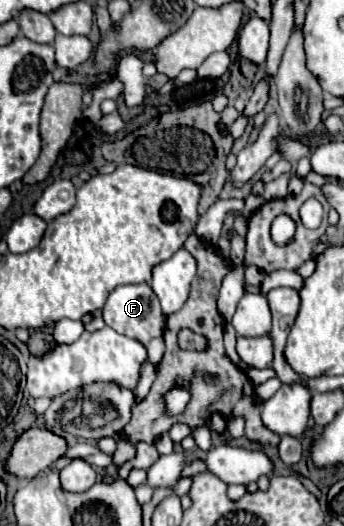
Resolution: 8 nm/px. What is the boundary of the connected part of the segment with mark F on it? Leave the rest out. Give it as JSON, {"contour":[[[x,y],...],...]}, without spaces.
{"contour":[[[135,284],[135,286],[119,286],[115,288],[105,306],[103,306],[103,318],[105,324],[111,326],[113,330],[117,330],[119,334],[125,334],[129,338],[135,338],[143,344],[147,344],[151,338],[163,336],[163,312],[161,312],[161,304],[159,298],[155,296],[155,292],[151,290],[149,284]]]}

